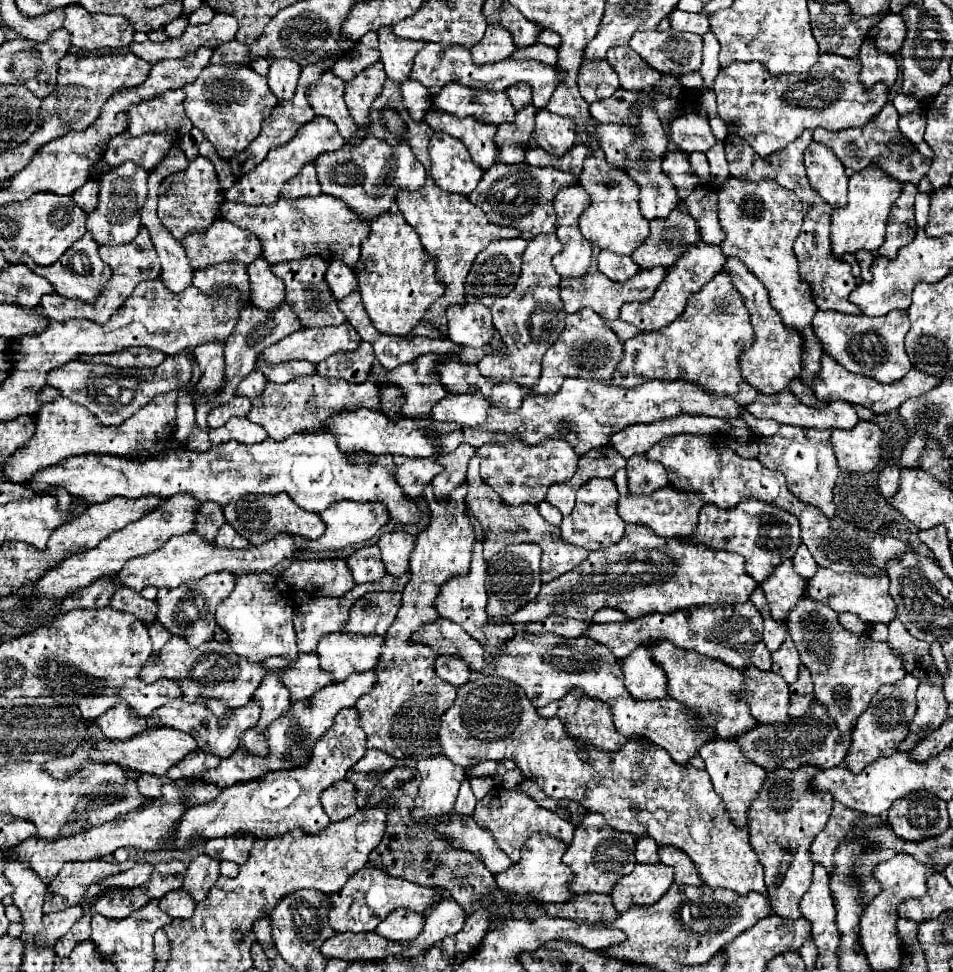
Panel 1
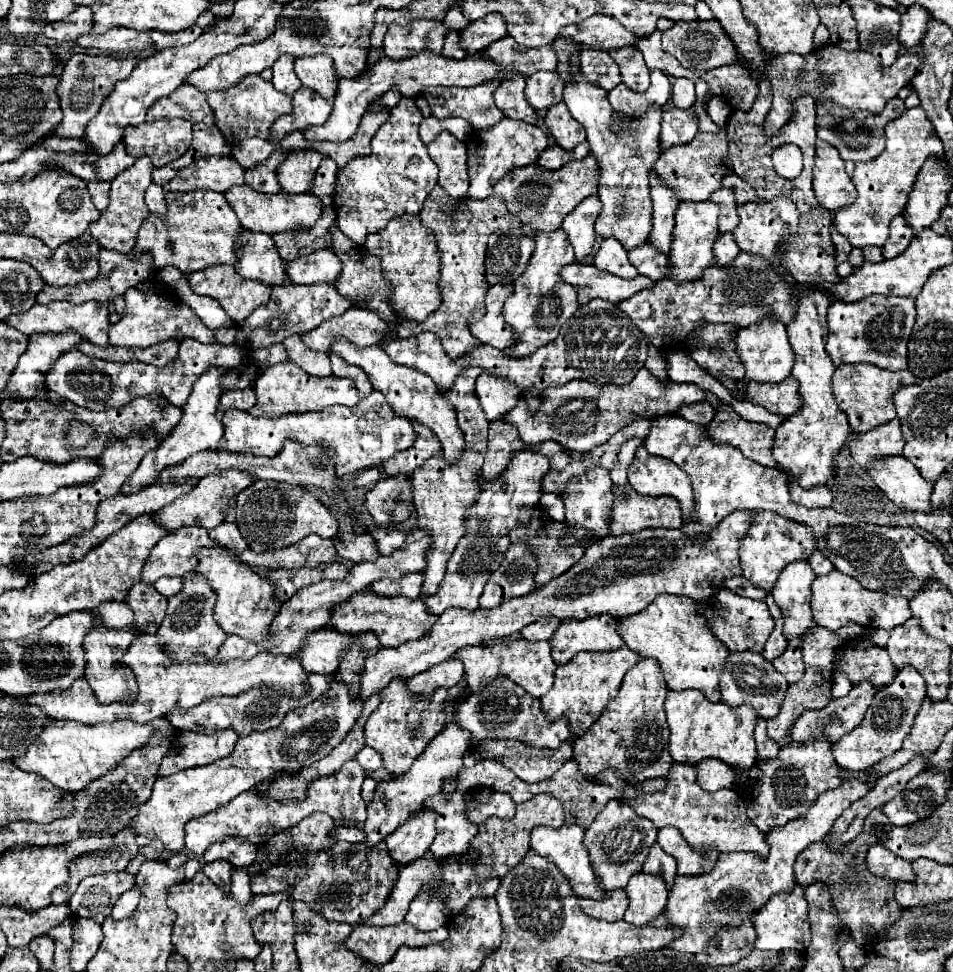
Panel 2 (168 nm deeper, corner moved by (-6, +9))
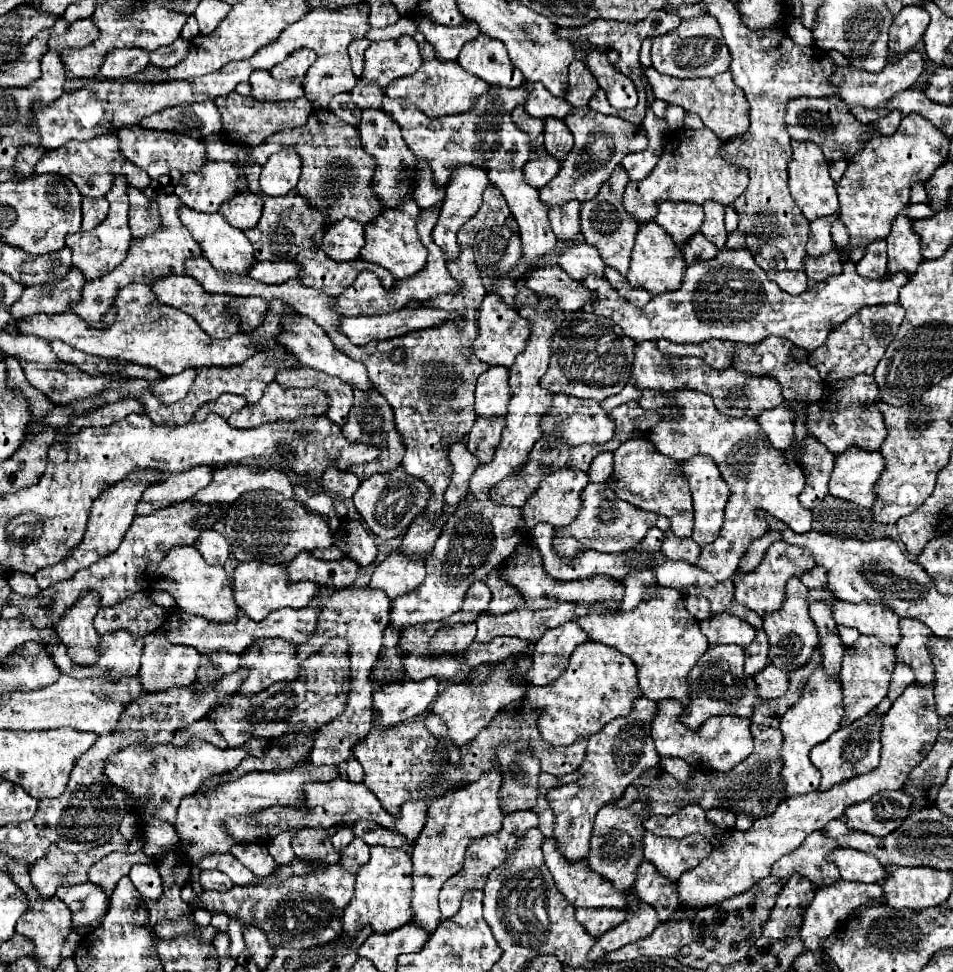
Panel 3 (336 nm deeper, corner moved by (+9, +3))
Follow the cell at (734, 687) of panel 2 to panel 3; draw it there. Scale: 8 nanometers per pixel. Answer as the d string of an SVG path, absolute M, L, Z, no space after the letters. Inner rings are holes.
M717 645L709 647L697 665L689 671L689 703L685 705L679 721L697 731L713 715L737 715L751 717L753 703L757 699L755 683L743 673L743 647L737 645Z

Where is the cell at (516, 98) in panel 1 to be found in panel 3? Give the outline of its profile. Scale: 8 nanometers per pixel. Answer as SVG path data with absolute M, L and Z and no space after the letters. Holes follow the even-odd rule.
M527 83L529 87L529 103L525 103L525 109L529 115L545 119L545 117L555 117L555 119L565 119L571 113L571 105L565 103L559 97L549 95L541 83Z

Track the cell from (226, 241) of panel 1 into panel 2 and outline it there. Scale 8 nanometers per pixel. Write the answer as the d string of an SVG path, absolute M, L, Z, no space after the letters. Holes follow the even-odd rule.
M172 193L166 195L168 215L148 215L140 227L134 249L152 249L152 255L156 257L156 269L174 265L186 275L216 263L236 265L236 241L242 235L242 225L226 197L222 193L188 193L188 197L180 199L182 205L176 205Z

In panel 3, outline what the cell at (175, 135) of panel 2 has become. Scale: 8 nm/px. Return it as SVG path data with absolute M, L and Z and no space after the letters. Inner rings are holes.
M125 127L125 131L117 133L121 139L121 153L125 159L129 159L133 165L145 169L151 179L157 179L171 169L177 169L179 173L199 173L205 163L209 161L205 157L205 145L199 139L193 139L191 135L171 133L171 131L149 131L143 127Z

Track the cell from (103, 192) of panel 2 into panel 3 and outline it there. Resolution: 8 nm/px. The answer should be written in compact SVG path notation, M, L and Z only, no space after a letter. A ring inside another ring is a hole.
M83 199L83 231L91 231L97 227L109 213L107 199Z

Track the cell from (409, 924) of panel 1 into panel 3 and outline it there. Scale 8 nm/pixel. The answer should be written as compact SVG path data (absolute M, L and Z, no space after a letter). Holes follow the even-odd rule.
M485 771L477 781L469 783L467 787L455 791L455 793L447 793L443 795L441 799L435 799L433 803L427 805L427 821L425 821L425 827L421 831L421 835L417 837L415 841L415 847L413 847L413 921L421 923L427 931L435 931L437 925L439 925L439 891L443 887L443 883L451 877L451 875L457 875L457 871L461 869L463 865L463 859L465 859L465 849L467 845L473 841L473 839L479 839L479 837L485 837L489 833L495 833L501 829L503 825L503 815L499 811L499 799L497 799L497 793L499 793L499 787L501 787L501 775L495 771Z

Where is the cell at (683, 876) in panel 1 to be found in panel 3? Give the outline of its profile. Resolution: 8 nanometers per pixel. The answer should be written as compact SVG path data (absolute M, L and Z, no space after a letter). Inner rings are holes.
M649 831L643 835L643 853L645 861L653 863L655 869L677 881L681 873L697 867L697 863L711 853L711 843L703 835L687 835L681 839L657 837Z

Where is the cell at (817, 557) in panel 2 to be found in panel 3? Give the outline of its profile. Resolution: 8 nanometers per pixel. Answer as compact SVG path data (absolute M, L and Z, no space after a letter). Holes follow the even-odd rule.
M815 567L813 571L801 575L799 579L803 581L803 585L805 585L807 589L829 589L827 569L825 569L825 567Z

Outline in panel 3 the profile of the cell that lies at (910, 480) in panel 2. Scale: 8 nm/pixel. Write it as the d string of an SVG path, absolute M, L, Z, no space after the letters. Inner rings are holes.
M847 447L841 455L835 455L829 493L837 499L869 509L875 503L873 487L883 471L883 463L885 459L879 451Z

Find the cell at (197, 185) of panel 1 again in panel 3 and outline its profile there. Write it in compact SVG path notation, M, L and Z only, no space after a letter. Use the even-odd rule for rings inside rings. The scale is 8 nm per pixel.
M209 161L201 175L183 175L175 195L195 211L215 213L225 201L233 199L237 189L237 179L241 173L233 163L225 161Z

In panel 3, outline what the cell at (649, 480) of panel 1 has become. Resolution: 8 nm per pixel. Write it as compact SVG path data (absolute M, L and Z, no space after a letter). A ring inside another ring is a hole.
M629 439L615 449L615 471L607 485L617 493L619 499L631 503L637 509L665 515L671 521L671 531L677 537L691 537L693 533L693 503L689 483L683 475L681 463L661 455L649 439Z

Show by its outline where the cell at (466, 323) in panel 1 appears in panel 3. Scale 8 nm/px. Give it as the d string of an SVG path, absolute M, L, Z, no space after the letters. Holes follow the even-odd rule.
M485 295L479 311L477 311L477 321L479 321L479 337L475 339L475 355L487 363L487 365L503 365L511 367L515 357L525 351L527 339L531 335L531 321L523 319L513 307L505 307L497 295Z

